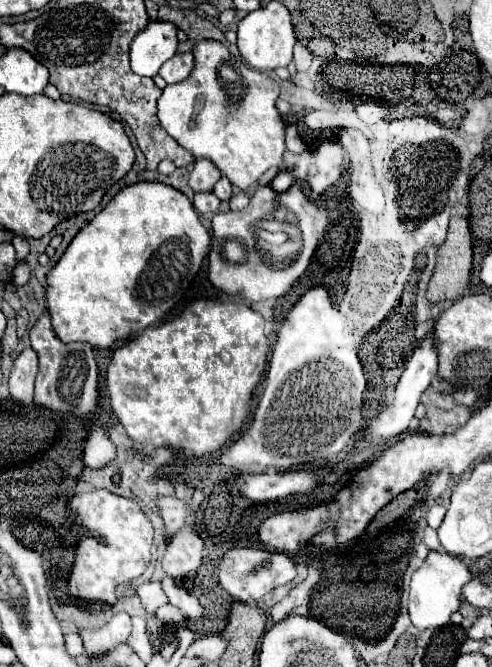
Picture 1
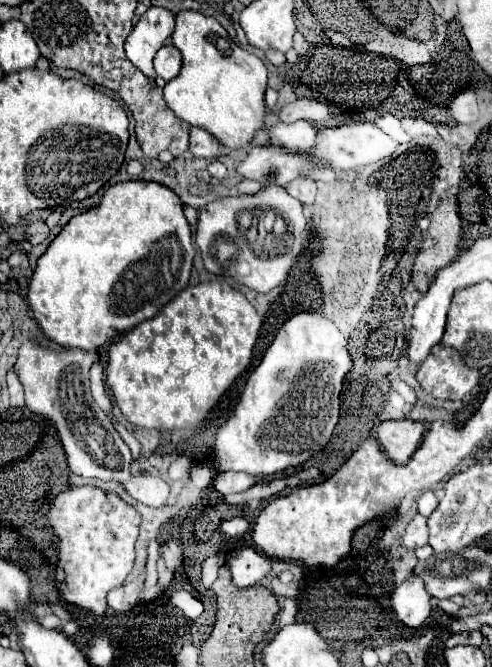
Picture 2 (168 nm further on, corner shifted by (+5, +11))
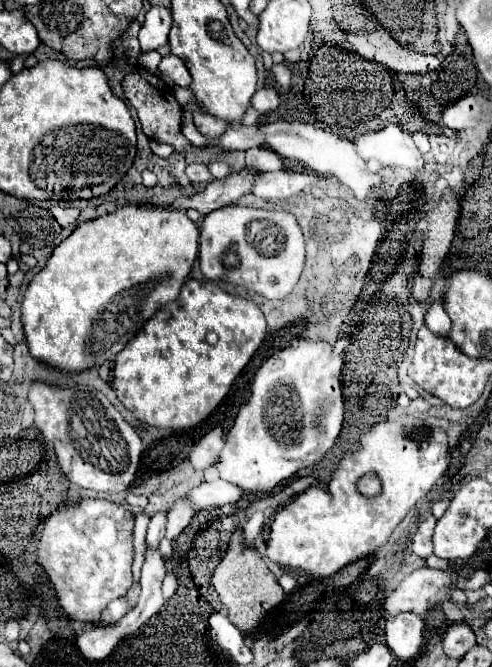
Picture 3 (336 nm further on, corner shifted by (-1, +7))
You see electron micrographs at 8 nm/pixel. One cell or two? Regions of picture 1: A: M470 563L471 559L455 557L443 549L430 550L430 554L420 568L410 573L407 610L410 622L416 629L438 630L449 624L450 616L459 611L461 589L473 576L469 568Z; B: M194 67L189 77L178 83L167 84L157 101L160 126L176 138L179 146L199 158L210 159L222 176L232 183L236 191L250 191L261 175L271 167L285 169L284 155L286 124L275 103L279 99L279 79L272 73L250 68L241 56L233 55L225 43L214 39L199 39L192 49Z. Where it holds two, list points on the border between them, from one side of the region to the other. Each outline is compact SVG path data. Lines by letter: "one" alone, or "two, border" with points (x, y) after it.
A: one
B: one

